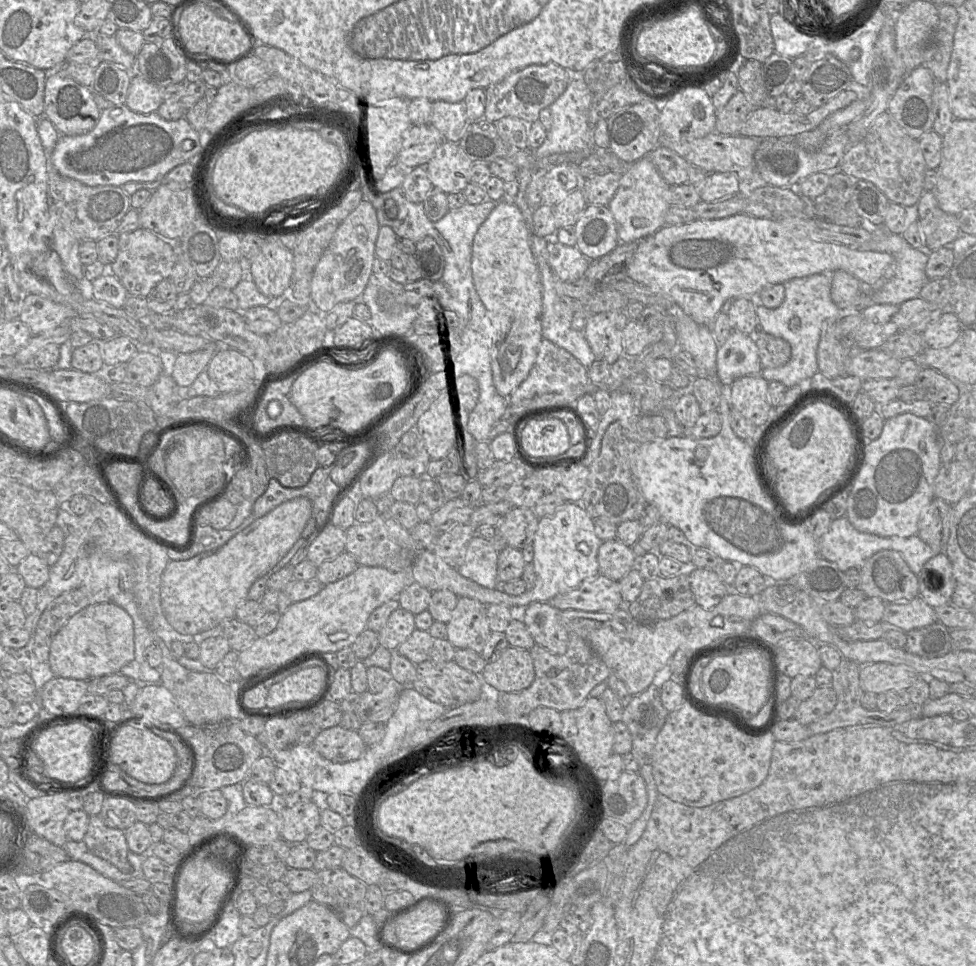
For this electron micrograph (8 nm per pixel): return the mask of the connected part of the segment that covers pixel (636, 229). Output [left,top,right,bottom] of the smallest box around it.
[607,157,670,244]

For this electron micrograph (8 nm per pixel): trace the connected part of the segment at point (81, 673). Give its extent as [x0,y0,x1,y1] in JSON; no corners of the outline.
[49,602,135,680]

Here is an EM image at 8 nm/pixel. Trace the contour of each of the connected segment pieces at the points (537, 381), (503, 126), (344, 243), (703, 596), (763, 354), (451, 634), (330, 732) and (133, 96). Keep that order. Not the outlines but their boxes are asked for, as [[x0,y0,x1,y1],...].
[[507,339,588,407],[494,117,547,150],[313,200,380,314],[688,568,731,609],[753,329,791,368],[446,597,492,653],[312,725,367,762],[124,74,164,114]]

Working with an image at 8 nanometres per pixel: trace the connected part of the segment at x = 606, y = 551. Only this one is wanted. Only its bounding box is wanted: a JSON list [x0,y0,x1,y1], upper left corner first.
[598,540,637,581]

